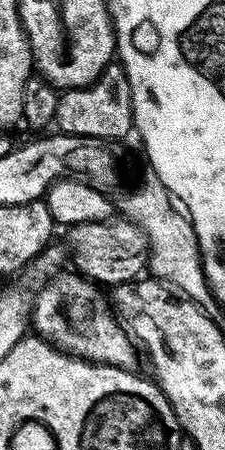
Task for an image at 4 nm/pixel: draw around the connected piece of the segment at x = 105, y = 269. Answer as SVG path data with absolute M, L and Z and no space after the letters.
M127 219L116 220L105 223L78 223L67 228L68 245L75 265L73 268L83 278L101 286L115 287L133 282L145 270L149 255L146 235L139 230L137 224Z

